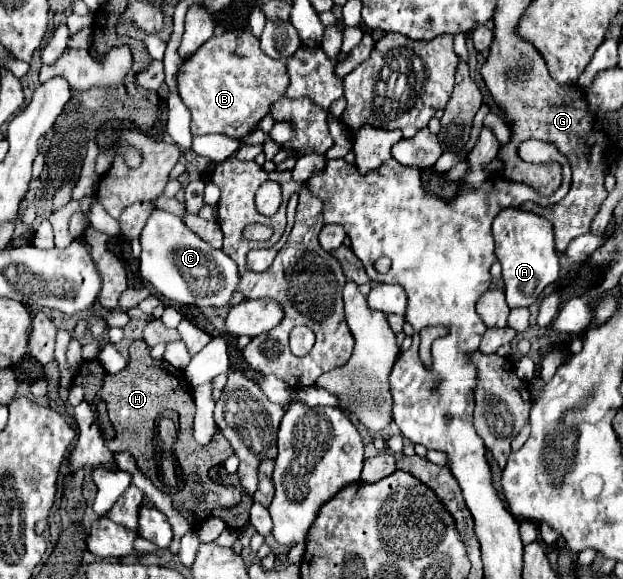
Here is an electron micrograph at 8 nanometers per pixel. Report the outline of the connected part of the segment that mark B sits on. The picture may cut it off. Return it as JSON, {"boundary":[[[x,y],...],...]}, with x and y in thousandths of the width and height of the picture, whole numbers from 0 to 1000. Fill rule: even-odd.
{"boundary":[[[368,54],[342,60],[313,95],[294,105],[284,126],[287,161],[307,192],[307,230],[358,230],[390,240],[429,199],[438,174],[457,164],[464,130],[457,105],[435,102],[416,81],[416,67],[400,54]]]}

